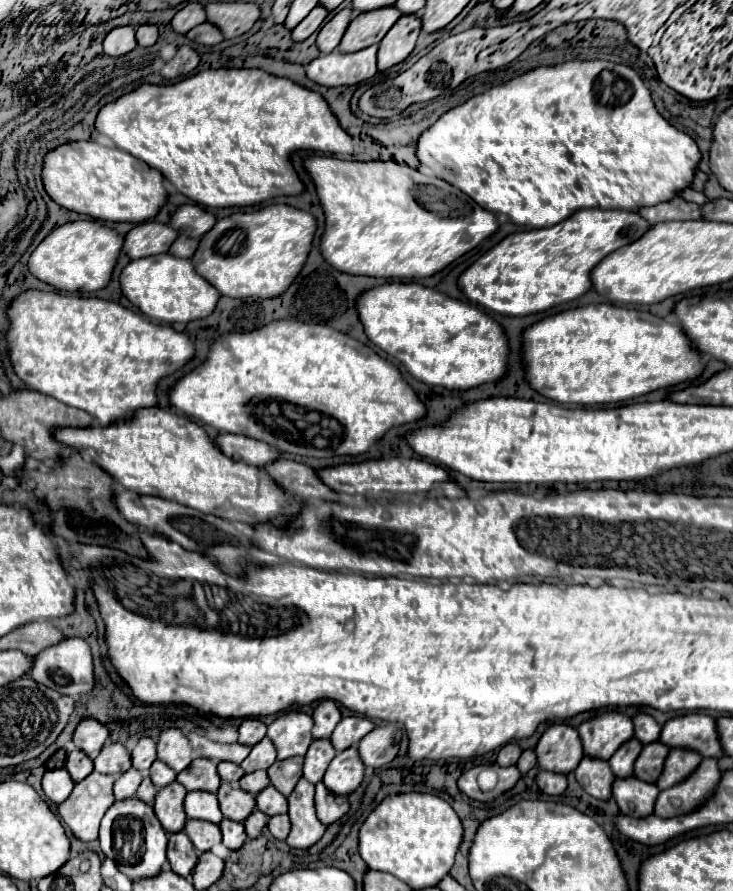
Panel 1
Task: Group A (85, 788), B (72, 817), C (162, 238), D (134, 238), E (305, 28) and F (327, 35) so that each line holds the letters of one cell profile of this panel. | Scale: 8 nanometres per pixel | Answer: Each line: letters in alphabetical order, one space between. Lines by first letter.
A B
C D
E
F

